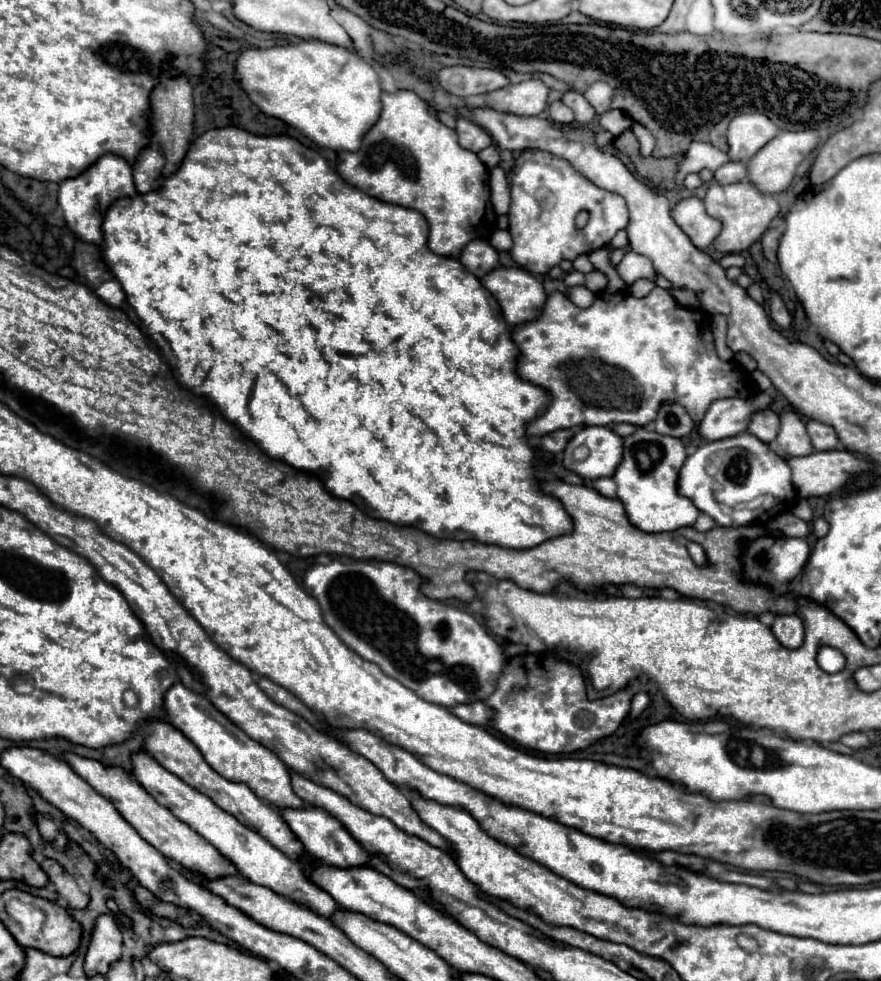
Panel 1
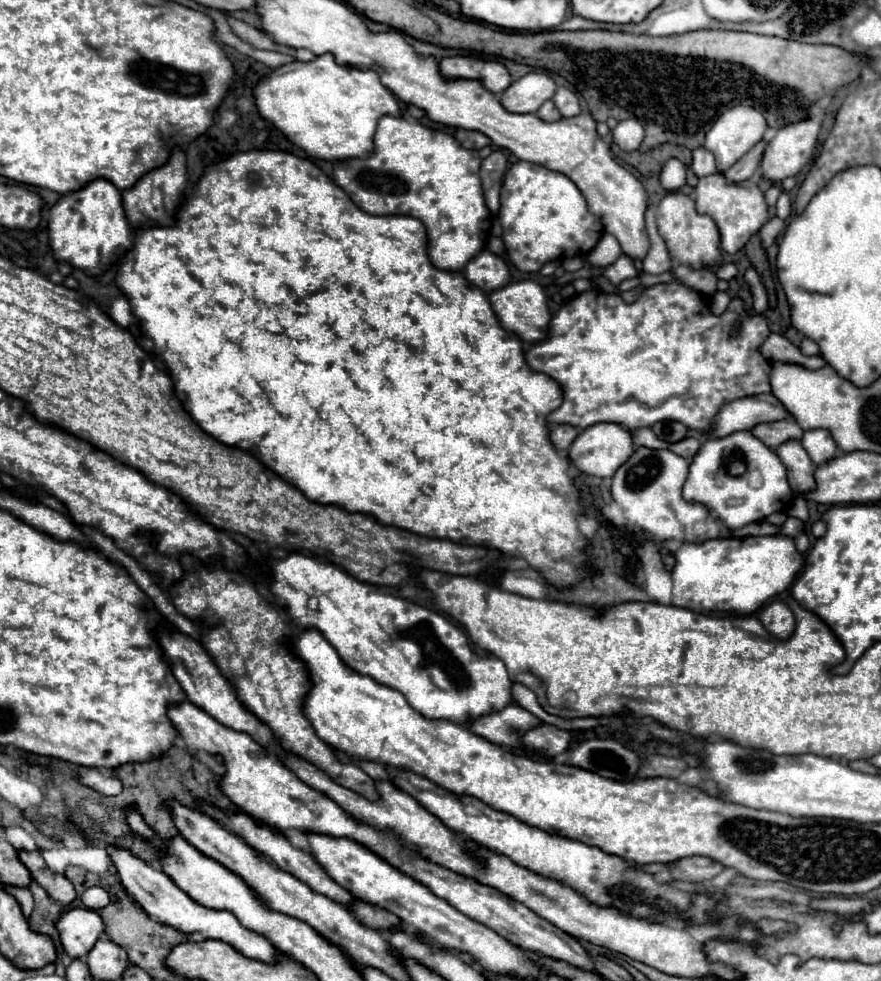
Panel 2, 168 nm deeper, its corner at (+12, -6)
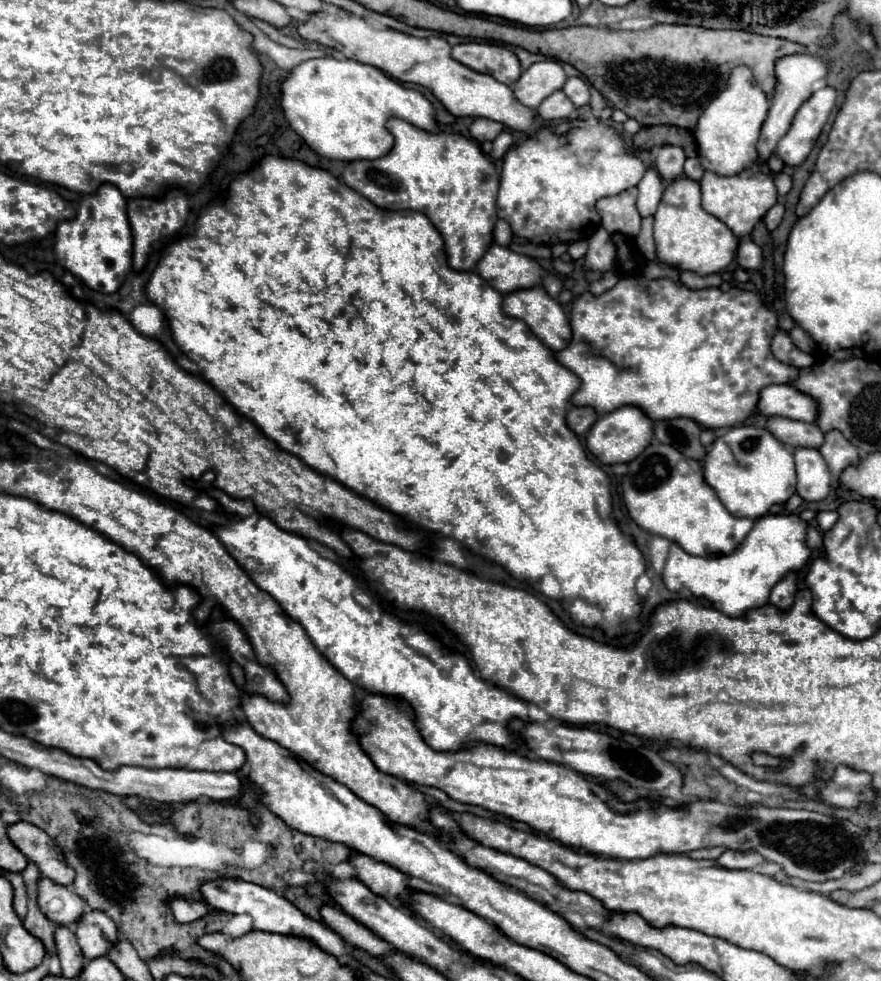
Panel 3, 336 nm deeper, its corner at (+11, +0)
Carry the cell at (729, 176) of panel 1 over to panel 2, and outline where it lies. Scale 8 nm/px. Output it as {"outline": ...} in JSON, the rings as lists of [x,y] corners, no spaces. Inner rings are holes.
{"outline":[[[761,140],[757,146],[753,146],[739,162],[735,162],[729,170],[725,170],[723,176],[729,182],[749,180],[759,170],[759,162],[761,162],[761,156],[763,156],[763,148],[765,148],[765,140]]]}

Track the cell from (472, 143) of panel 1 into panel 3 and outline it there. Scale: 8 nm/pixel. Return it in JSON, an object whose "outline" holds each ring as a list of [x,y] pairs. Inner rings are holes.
{"outline":[[[476,118],[470,126],[470,134],[480,140],[480,142],[486,142],[486,140],[494,140],[500,132],[504,130],[504,124],[500,122],[494,122],[494,120],[488,120],[488,118]]]}

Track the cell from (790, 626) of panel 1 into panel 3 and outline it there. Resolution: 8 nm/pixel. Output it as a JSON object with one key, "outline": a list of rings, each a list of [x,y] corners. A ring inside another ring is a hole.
{"outline":[[[788,572],[788,576],[784,576],[784,580],[780,580],[780,584],[774,586],[774,590],[770,594],[770,604],[778,606],[780,610],[788,610],[792,606],[792,602],[794,602],[796,580],[798,580],[798,574]]]}

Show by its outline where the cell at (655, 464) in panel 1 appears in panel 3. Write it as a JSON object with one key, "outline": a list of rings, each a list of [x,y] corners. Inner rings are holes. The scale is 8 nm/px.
{"outline":[[[652,442],[636,460],[628,464],[628,474],[622,480],[624,490],[624,504],[630,512],[630,518],[644,530],[662,536],[670,542],[680,544],[686,552],[692,552],[694,556],[720,556],[736,550],[736,544],[744,540],[744,536],[752,530],[754,522],[750,518],[734,518],[720,502],[714,488],[710,488],[704,480],[704,468],[700,462],[686,458],[684,454],[676,452],[676,448]],[[688,460],[688,472],[680,472],[680,464]]]}

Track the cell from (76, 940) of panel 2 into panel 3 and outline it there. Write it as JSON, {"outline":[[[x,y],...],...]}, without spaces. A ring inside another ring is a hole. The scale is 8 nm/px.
{"outline":[[[46,876],[38,878],[38,906],[46,918],[64,926],[72,926],[86,910],[86,902],[76,892]]]}

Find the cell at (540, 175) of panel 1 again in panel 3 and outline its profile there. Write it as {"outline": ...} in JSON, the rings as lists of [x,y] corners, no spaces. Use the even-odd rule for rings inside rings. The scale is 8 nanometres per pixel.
{"outline":[[[590,106],[578,108],[578,116],[566,122],[570,124],[566,134],[552,132],[552,124],[540,126],[534,136],[528,136],[502,158],[498,218],[506,220],[516,236],[536,244],[588,238],[600,224],[596,202],[636,186],[646,172],[644,162],[626,148],[618,130],[590,116]]]}

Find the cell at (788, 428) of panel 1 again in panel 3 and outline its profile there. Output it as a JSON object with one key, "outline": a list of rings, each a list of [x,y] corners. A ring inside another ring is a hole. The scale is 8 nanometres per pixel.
{"outline":[[[796,448],[794,460],[798,472],[798,494],[806,502],[824,500],[830,492],[832,476],[820,452],[814,448]]]}

